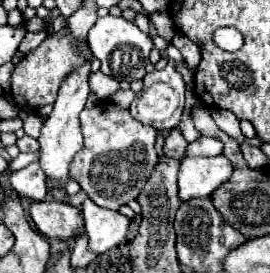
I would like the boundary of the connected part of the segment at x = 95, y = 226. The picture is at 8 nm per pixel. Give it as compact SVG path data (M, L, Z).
M91 199L83 203L83 219L85 231L89 235L89 249L95 253L105 253L117 247L125 239L127 227L131 223L119 211L103 209L95 205Z

